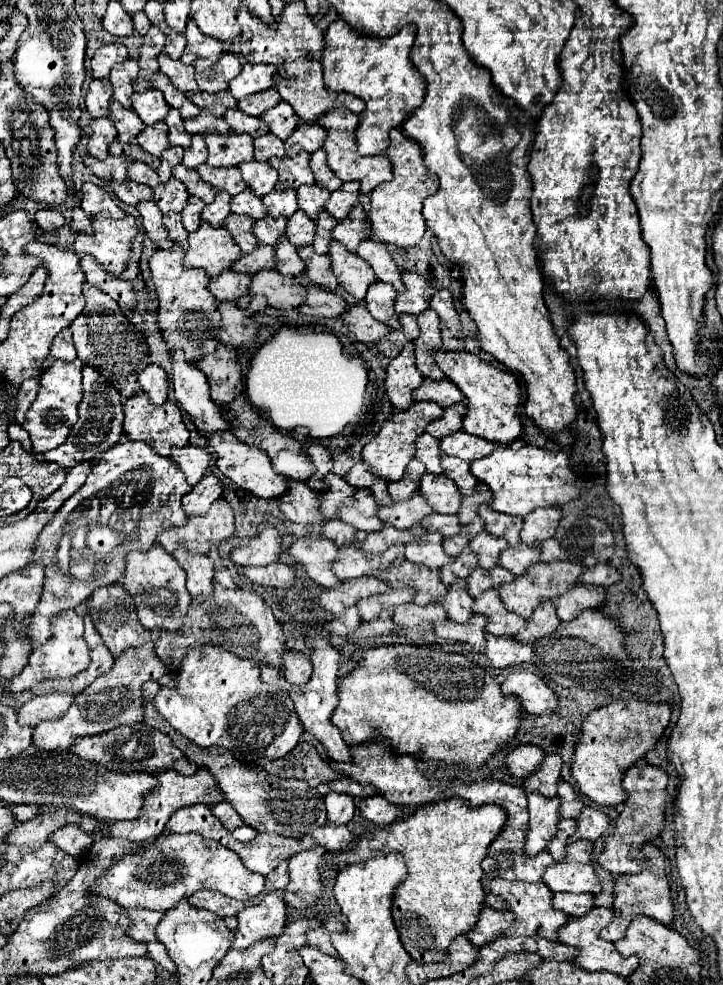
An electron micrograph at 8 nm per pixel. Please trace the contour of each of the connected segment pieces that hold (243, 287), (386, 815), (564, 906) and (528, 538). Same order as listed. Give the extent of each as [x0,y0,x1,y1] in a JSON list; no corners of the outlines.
[[208,271,250,303],[358,795,402,827],[552,893,594,917],[520,507,562,545]]

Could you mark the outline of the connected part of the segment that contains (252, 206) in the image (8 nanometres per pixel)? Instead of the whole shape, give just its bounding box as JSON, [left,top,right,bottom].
[232,189,268,221]

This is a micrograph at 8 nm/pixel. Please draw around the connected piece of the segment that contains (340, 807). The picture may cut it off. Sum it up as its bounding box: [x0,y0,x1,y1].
[324,791,354,825]

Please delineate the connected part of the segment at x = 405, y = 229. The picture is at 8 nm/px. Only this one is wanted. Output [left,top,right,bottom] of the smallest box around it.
[370,129,438,247]

